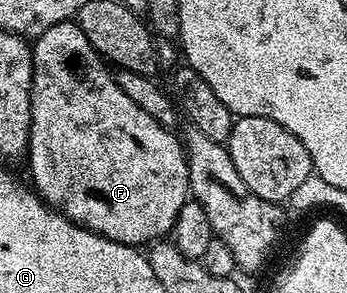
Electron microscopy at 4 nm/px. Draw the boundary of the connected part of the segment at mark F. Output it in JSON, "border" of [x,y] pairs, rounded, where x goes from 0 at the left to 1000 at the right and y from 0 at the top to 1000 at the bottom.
{"border":[[[210,65],[138,89],[127,116],[104,126],[92,160],[98,167],[98,276],[92,280],[92,430],[86,433],[81,549],[86,546],[89,608],[84,611],[110,666],[141,706],[159,710],[164,724],[182,724],[210,765],[228,765],[236,778],[282,792],[349,833],[421,840],[458,812],[487,809],[501,785],[507,730],[519,730],[519,703],[530,703],[530,689],[548,669],[548,597],[536,563],[536,509],[527,481],[516,468],[510,478],[493,440],[461,430],[461,416],[450,416],[438,389],[415,389],[415,375],[403,375],[403,362],[392,362],[392,348],[380,348],[380,334],[369,334],[369,321],[346,307],[346,294],[329,273],[329,246],[311,229],[308,208],[297,205],[282,174],[259,154],[242,102]]]}

